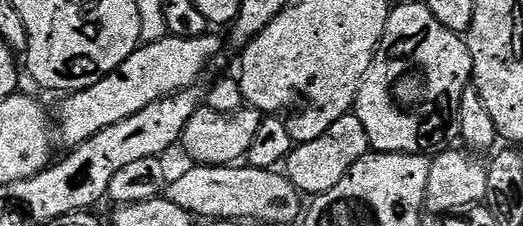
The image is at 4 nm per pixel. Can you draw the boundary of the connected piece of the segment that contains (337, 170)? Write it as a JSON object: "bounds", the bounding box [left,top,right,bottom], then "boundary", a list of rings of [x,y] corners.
{"bounds":[286,112,369,195],"boundary":[[[349,112],[339,118],[322,136],[318,136],[318,140],[293,145],[286,159],[286,176],[295,184],[301,195],[325,194],[369,152],[366,128],[362,128],[362,120],[358,120],[354,112]]]}

